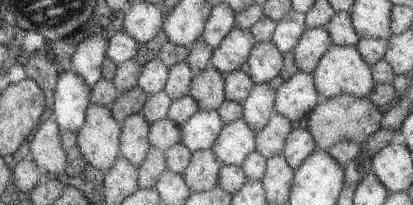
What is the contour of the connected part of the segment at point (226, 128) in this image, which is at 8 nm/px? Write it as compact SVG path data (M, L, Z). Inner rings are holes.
M240 118L223 125L209 148L221 165L240 166L255 150L255 132Z

